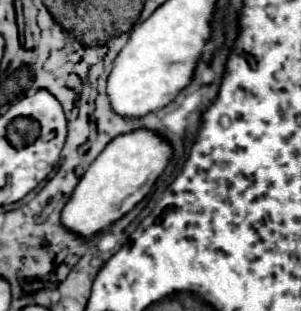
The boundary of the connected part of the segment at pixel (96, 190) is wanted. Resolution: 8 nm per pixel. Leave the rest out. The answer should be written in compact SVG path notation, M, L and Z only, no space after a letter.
M137 128L135 132L115 136L115 140L107 144L107 148L83 174L71 200L61 212L61 222L69 230L87 238L109 228L149 194L155 180L169 166L171 156L173 146L159 132L147 132L147 128Z

